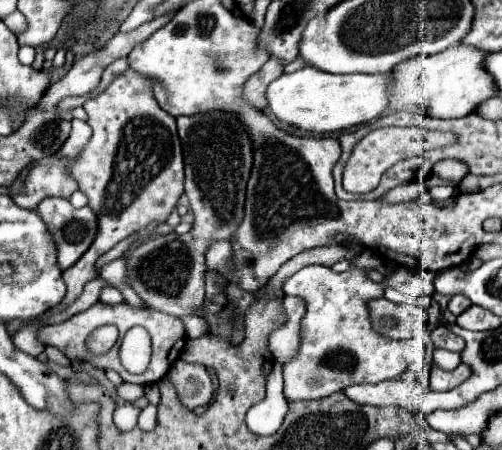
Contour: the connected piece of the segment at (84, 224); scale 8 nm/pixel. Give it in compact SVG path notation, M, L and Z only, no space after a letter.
M46 198L36 212L44 218L54 242L58 244L58 264L62 270L70 268L90 248L96 238L96 214L84 206L74 208L64 198Z

